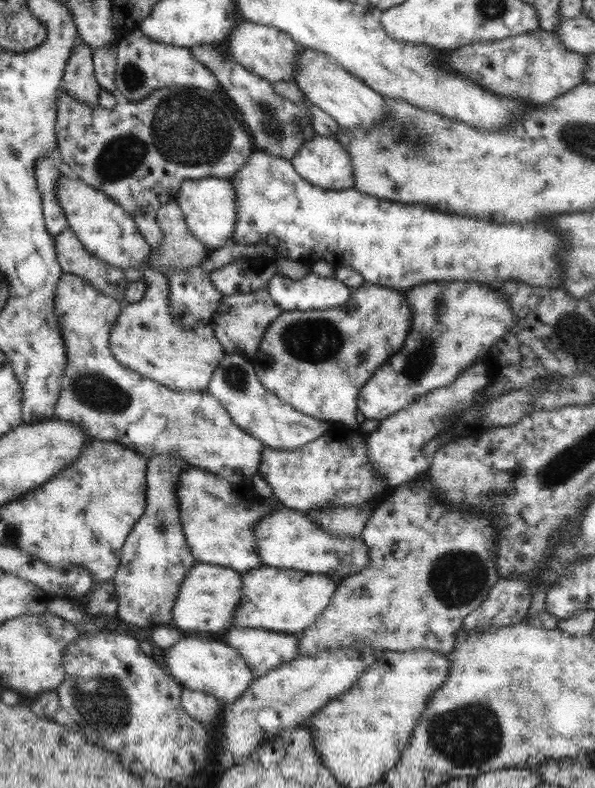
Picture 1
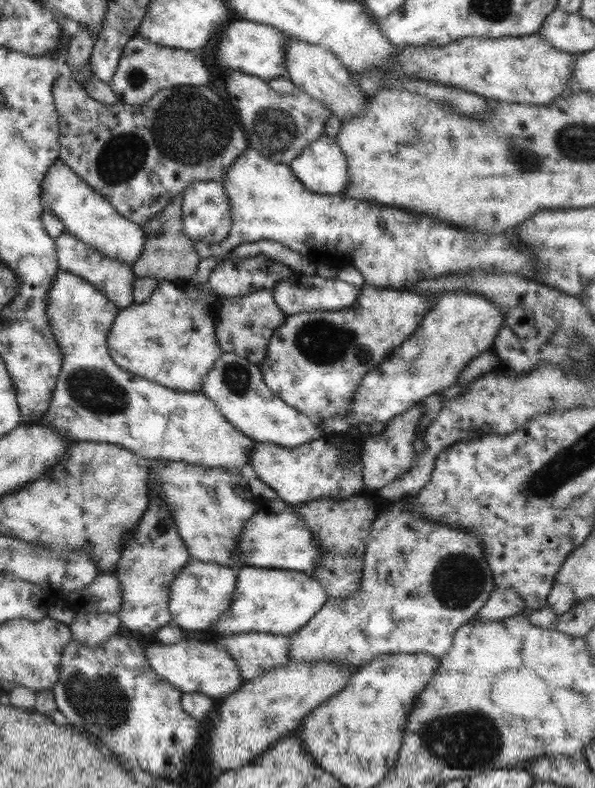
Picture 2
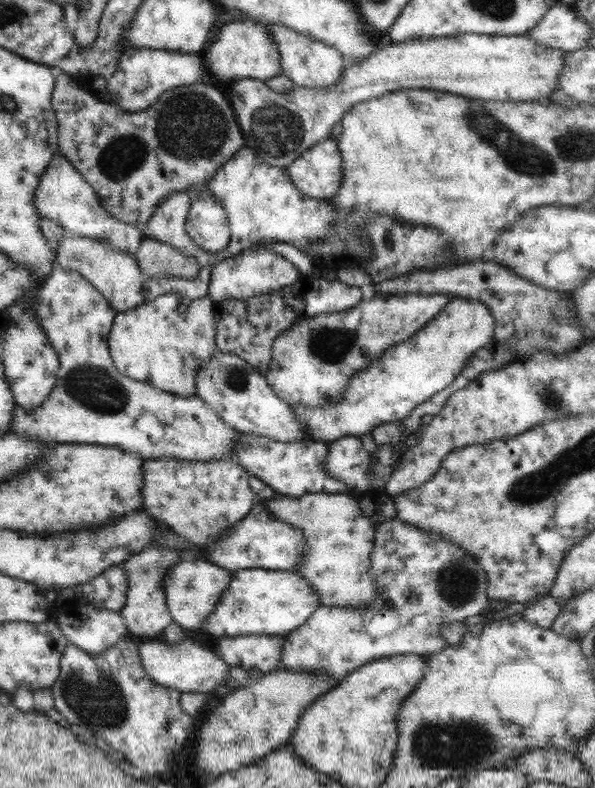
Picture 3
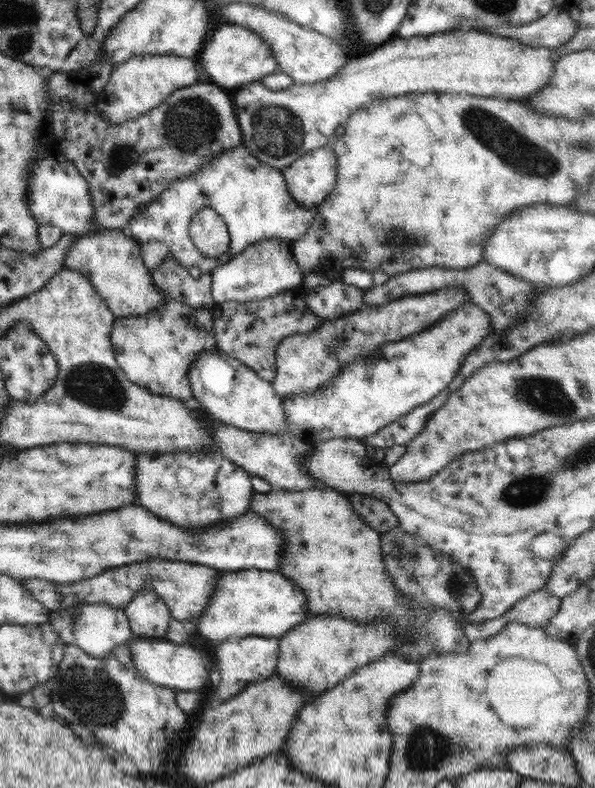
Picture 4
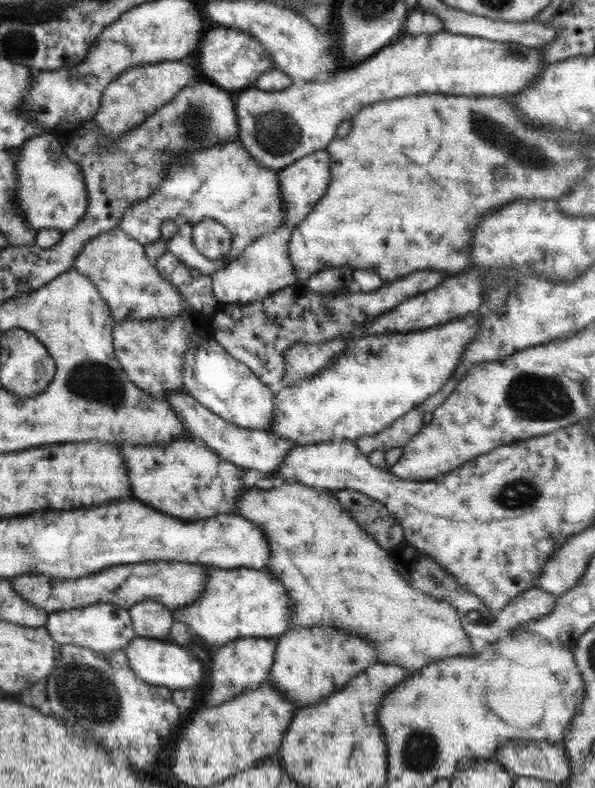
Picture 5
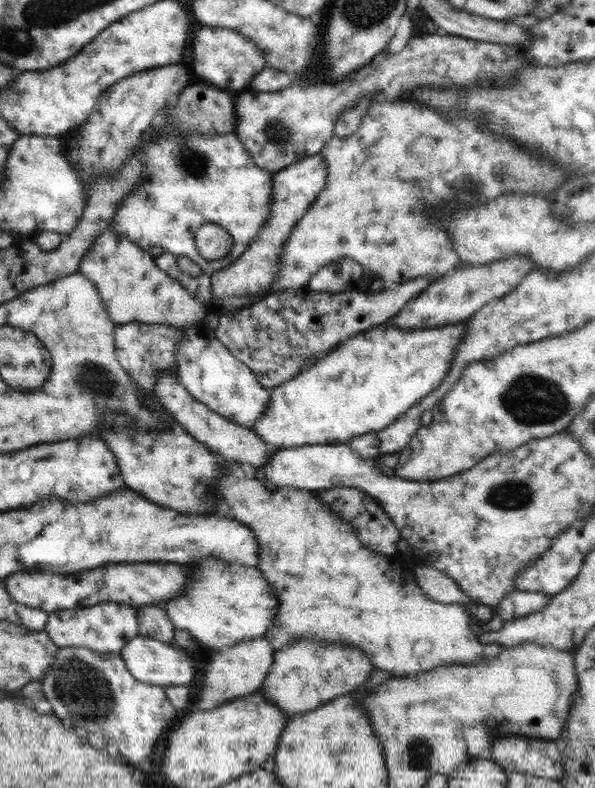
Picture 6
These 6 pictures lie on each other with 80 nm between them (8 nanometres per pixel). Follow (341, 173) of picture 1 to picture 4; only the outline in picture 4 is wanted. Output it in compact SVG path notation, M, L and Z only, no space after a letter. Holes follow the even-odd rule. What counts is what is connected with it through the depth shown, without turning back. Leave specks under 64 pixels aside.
M331 144L317 147L292 160L281 170L285 188L302 208L311 209L331 193L336 180L336 158Z

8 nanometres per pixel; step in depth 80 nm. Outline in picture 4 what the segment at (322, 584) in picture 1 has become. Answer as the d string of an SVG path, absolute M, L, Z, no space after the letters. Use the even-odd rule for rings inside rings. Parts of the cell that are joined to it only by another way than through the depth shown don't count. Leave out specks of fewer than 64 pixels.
M243 569L219 571L210 601L194 620L196 631L211 644L246 636L280 637L306 617L305 596L292 582L276 571Z

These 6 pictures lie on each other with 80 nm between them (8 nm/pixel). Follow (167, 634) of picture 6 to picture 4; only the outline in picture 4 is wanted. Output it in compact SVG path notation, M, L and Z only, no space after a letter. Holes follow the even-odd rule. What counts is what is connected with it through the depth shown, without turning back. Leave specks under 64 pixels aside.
M137 592L122 611L134 637L163 639L171 615L153 592Z

